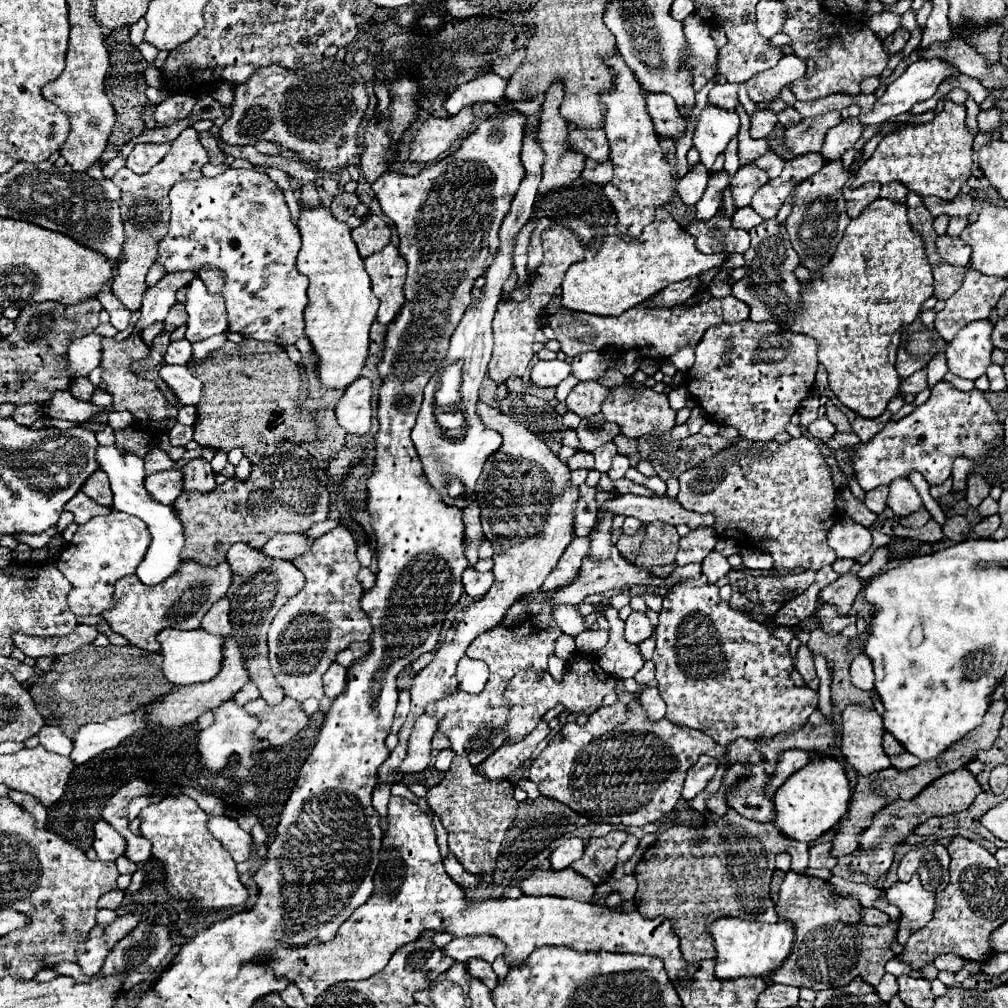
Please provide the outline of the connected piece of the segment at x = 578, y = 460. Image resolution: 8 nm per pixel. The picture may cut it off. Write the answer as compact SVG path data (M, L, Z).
M577 452L575 456L571 456L571 458L569 458L567 466L569 466L571 470L577 470L577 468L587 468L587 470L593 470L593 466L595 466L595 458L593 458L593 454L587 454L587 452Z

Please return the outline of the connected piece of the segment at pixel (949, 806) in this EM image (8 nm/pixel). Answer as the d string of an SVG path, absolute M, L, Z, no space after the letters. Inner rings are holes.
M959 768L959 770L943 774L933 784L925 786L913 800L895 800L895 802L887 804L885 808L881 808L879 812L875 812L875 816L871 820L871 826L861 832L861 836L859 836L859 848L855 852L857 856L849 864L849 870L861 872L861 874L865 874L871 880L883 880L887 876L887 870L889 870L891 862L893 862L895 846L903 844L905 838L919 824L923 824L927 818L963 812L967 806L971 806L971 802L975 800L975 796L979 792L981 792L981 786L975 780L975 776L967 768Z

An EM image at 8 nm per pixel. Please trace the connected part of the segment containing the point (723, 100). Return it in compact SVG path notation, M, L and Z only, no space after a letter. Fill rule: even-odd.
M719 84L709 92L709 104L725 110L735 110L737 106L737 84Z

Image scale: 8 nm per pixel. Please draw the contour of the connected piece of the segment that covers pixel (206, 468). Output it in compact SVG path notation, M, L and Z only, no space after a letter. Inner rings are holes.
M193 458L189 460L183 468L183 488L185 490L197 490L197 492L209 492L211 488L215 488L215 476L211 470L211 464L205 458Z

